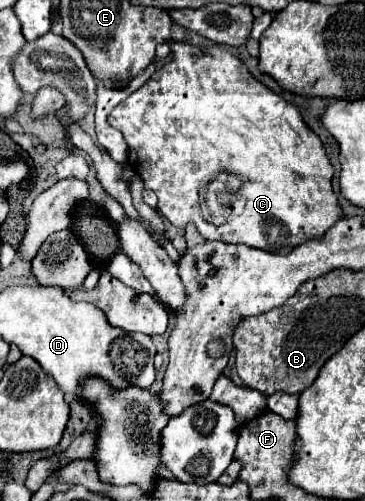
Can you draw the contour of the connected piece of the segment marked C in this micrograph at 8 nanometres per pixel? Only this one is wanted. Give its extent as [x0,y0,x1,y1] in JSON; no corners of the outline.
[107,43,343,255]

